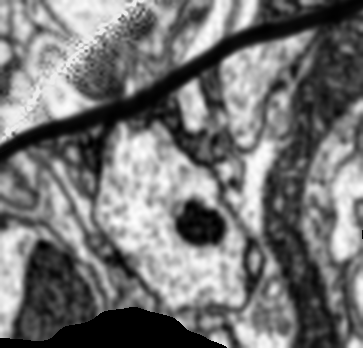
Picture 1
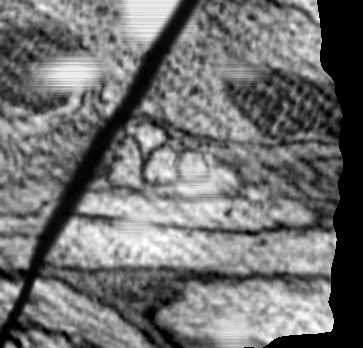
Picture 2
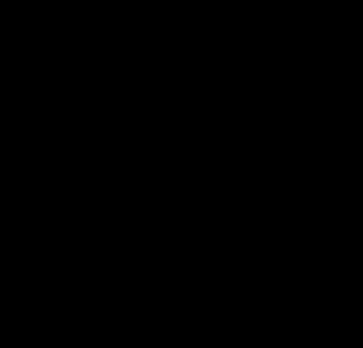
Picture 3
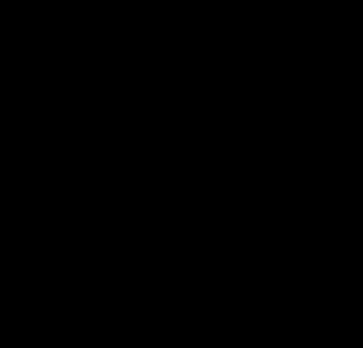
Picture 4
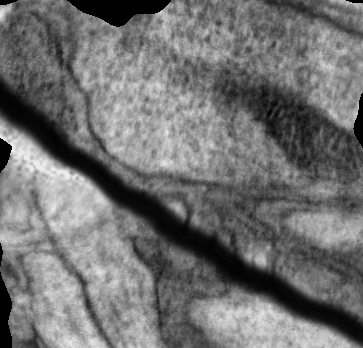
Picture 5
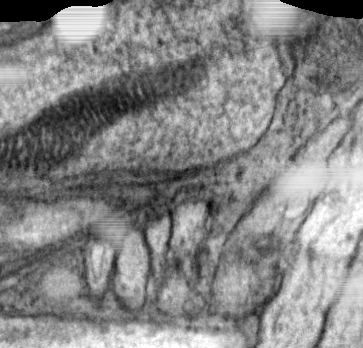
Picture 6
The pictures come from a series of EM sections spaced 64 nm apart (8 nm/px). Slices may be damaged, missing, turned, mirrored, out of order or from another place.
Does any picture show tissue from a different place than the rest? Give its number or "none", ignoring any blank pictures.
1

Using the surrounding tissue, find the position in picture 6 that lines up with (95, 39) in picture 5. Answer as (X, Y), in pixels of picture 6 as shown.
(274, 44)

